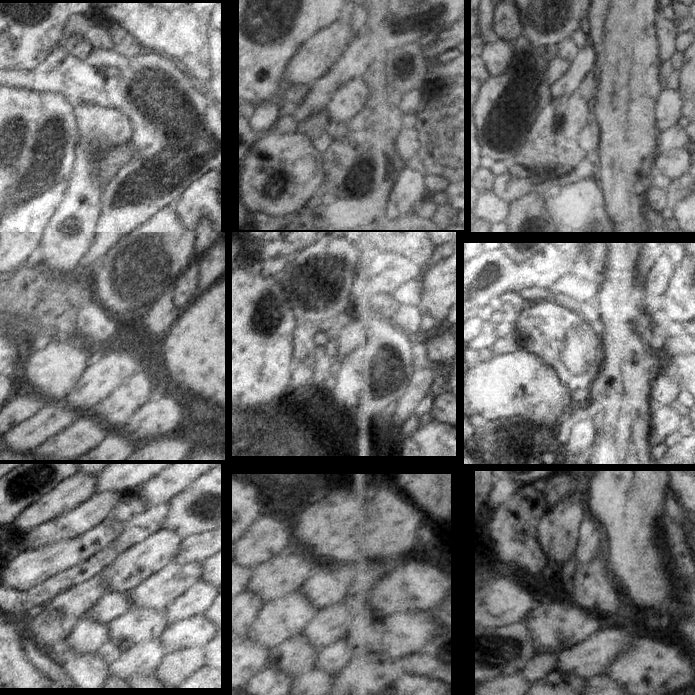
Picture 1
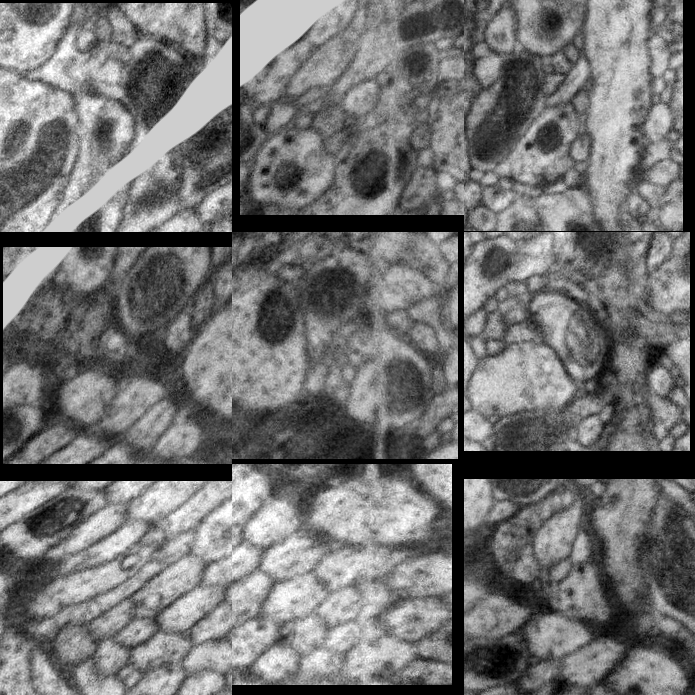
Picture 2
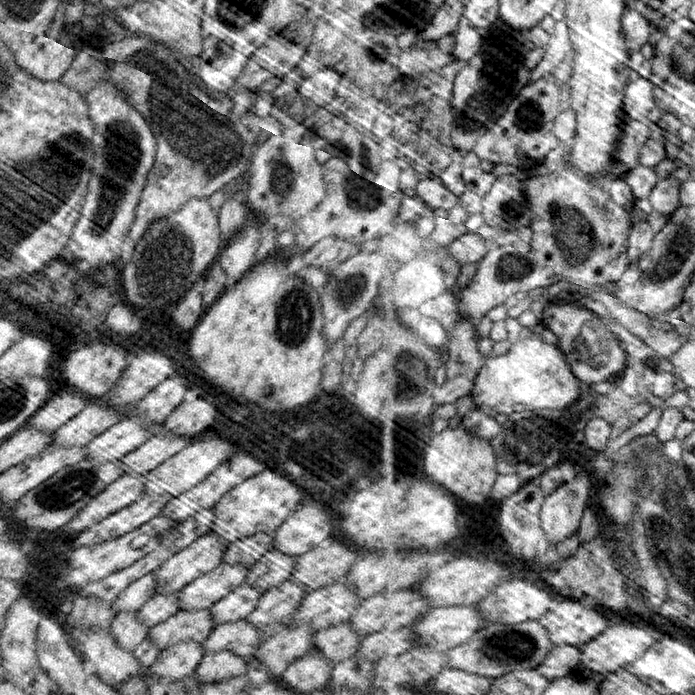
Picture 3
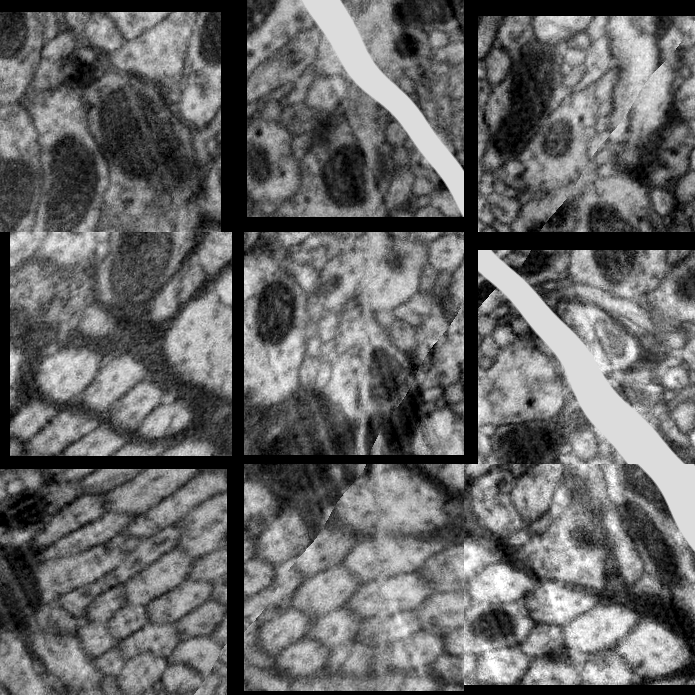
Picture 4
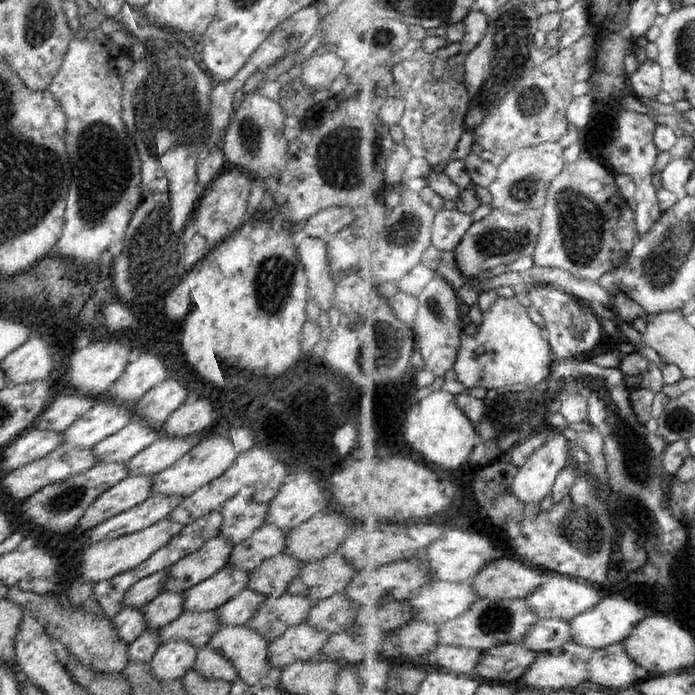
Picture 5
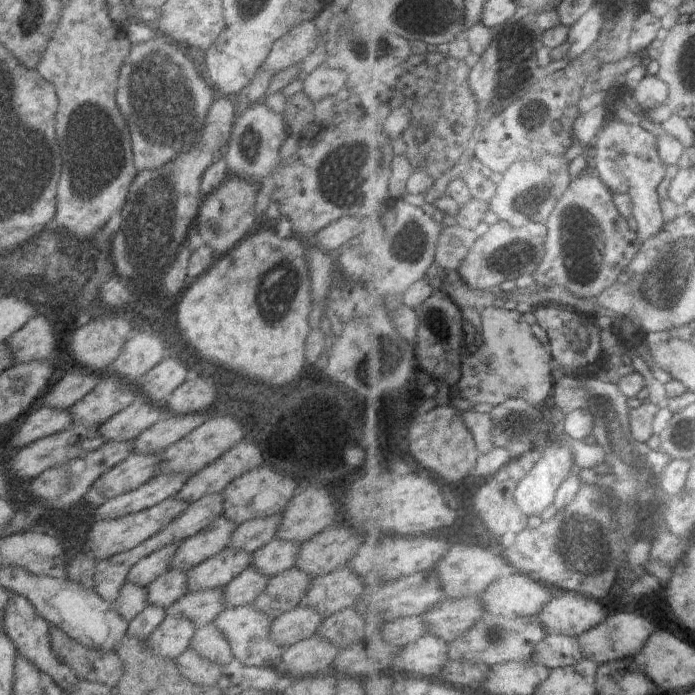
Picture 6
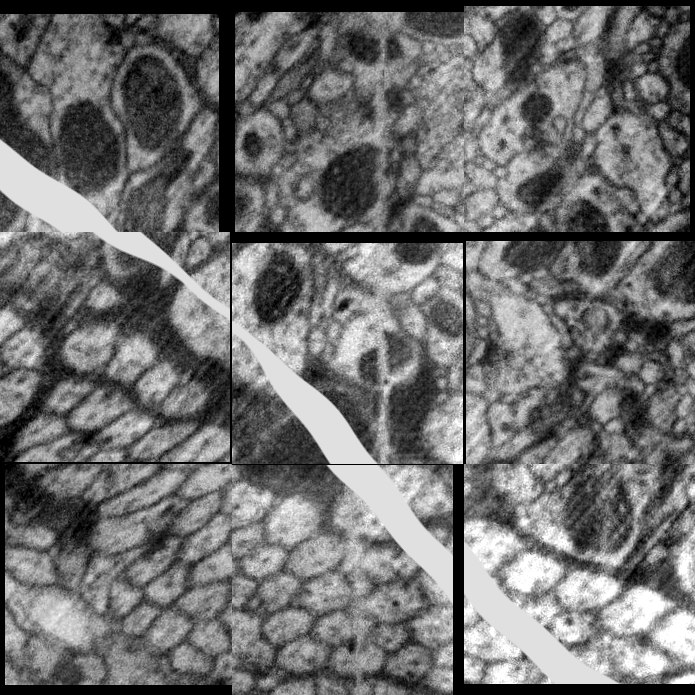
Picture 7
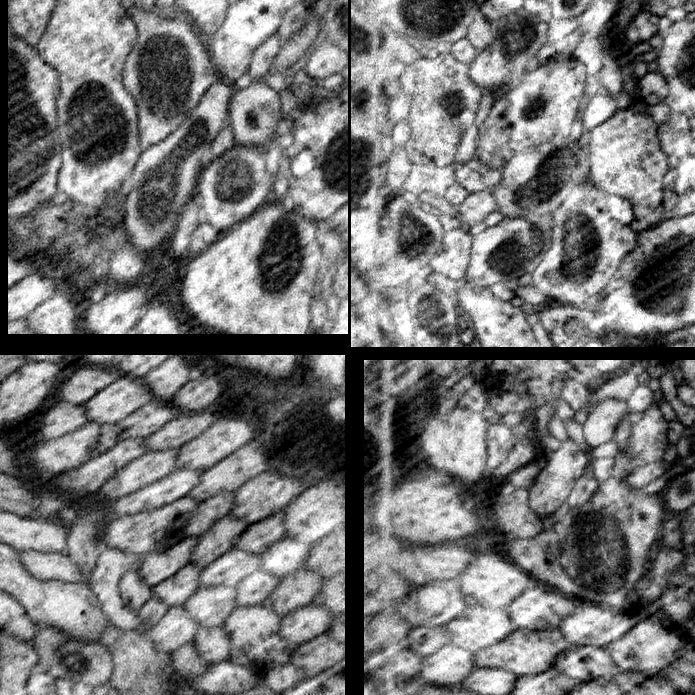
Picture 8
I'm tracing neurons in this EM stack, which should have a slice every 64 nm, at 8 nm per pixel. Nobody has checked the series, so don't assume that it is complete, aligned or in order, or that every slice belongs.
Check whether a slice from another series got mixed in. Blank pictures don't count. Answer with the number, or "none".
none

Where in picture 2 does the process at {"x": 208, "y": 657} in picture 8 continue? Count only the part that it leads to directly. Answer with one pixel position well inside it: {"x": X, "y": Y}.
{"x": 196, "y": 688}

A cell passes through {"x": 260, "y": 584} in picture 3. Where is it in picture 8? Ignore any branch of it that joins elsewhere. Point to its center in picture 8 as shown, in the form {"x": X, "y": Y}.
{"x": 288, "y": 555}

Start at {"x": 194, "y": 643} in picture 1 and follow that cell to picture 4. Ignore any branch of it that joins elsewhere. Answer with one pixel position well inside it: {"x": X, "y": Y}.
{"x": 207, "y": 657}

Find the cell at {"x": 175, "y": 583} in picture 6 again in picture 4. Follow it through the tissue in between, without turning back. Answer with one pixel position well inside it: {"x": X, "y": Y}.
{"x": 130, "y": 620}

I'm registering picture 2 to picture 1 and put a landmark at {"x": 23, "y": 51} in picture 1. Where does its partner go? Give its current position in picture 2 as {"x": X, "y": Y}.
{"x": 31, "y": 48}

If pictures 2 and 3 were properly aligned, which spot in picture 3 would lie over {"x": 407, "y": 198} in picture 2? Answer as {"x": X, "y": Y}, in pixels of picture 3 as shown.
{"x": 405, "y": 210}

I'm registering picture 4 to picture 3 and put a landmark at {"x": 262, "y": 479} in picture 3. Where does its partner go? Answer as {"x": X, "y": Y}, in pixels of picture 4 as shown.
{"x": 220, "y": 498}

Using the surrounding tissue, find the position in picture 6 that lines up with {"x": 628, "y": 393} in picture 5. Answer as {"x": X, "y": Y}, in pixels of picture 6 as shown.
{"x": 632, "y": 410}

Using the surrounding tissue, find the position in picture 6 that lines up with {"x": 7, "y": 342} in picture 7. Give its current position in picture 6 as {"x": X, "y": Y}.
{"x": 23, "y": 328}

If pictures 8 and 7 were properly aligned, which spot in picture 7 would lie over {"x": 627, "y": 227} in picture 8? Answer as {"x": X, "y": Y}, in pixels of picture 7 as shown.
{"x": 633, "y": 219}

